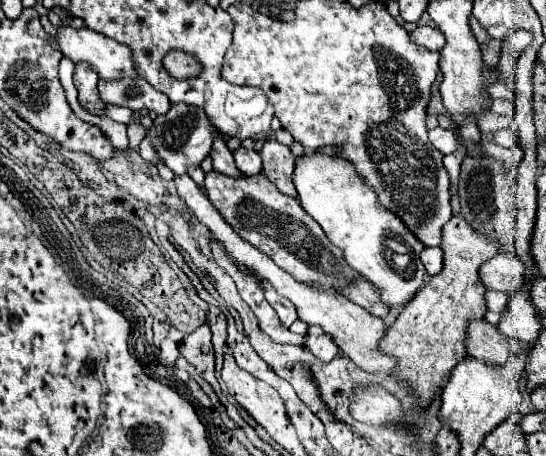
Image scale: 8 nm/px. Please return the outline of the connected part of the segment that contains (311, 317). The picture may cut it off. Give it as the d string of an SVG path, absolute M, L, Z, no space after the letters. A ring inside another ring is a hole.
M189 174L175 176L173 182L175 182L181 198L189 206L189 210L213 232L213 236L219 240L221 246L225 246L225 250L229 252L229 256L233 258L233 262L237 262L237 266L241 270L245 270L245 272L249 272L249 274L253 274L257 278L267 278L281 296L287 296L297 306L297 314L299 314L299 318L303 322L307 322L309 326L317 324L327 334L331 334L331 338L341 348L341 352L347 358L351 358L359 368L363 368L365 372L371 372L371 374L383 374L383 376L393 376L395 374L397 358L383 354L381 348L379 348L379 342L381 342L381 338L385 336L385 330L387 330L381 318L371 316L365 308L353 304L347 298L337 298L335 294L319 292L319 290L315 290L315 288L311 288L307 284L297 282L291 274L287 274L285 270L281 270L269 256L265 256L257 248L249 246L249 242L243 242L241 238L237 238L237 234L233 232L233 228L225 222L225 218L221 218L221 214L217 214L217 210L213 210L213 204L209 202L209 198L205 198L205 194L199 192L197 184L191 180Z

